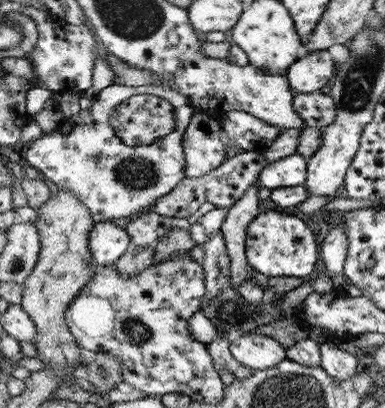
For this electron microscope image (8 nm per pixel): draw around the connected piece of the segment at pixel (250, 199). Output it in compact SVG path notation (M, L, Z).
M258 179L254 180L250 186L245 189L242 197L228 209L228 214L224 224L221 226L222 236L226 241L226 252L230 258L230 287L237 289L238 284L244 282L244 280L254 279L251 275L252 267L248 265L246 255L246 241L247 230L251 226L251 222L260 214L258 212L258 205L260 205L260 197L258 191L261 189L258 184Z

